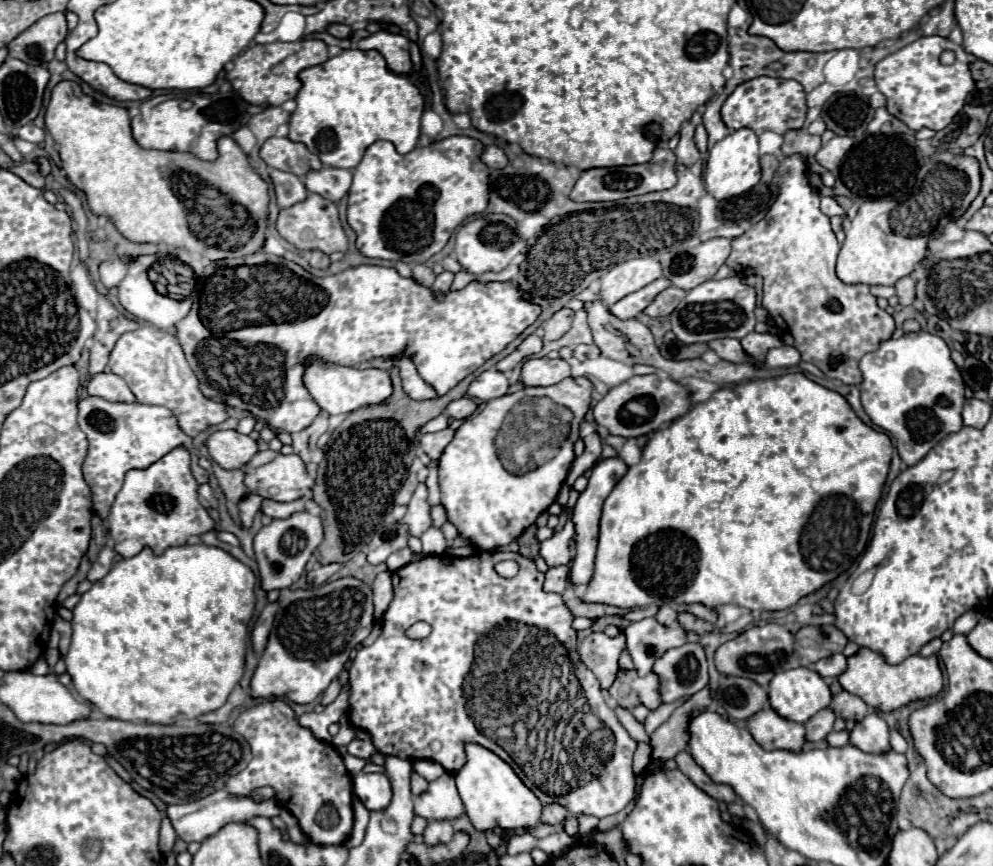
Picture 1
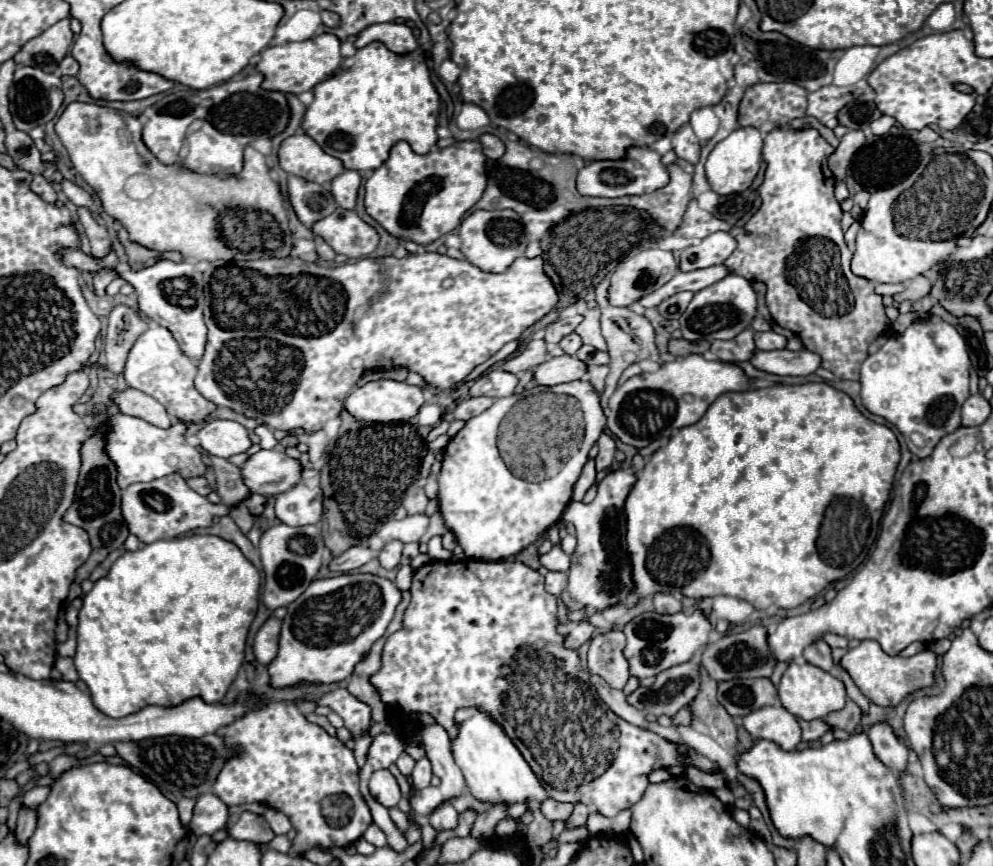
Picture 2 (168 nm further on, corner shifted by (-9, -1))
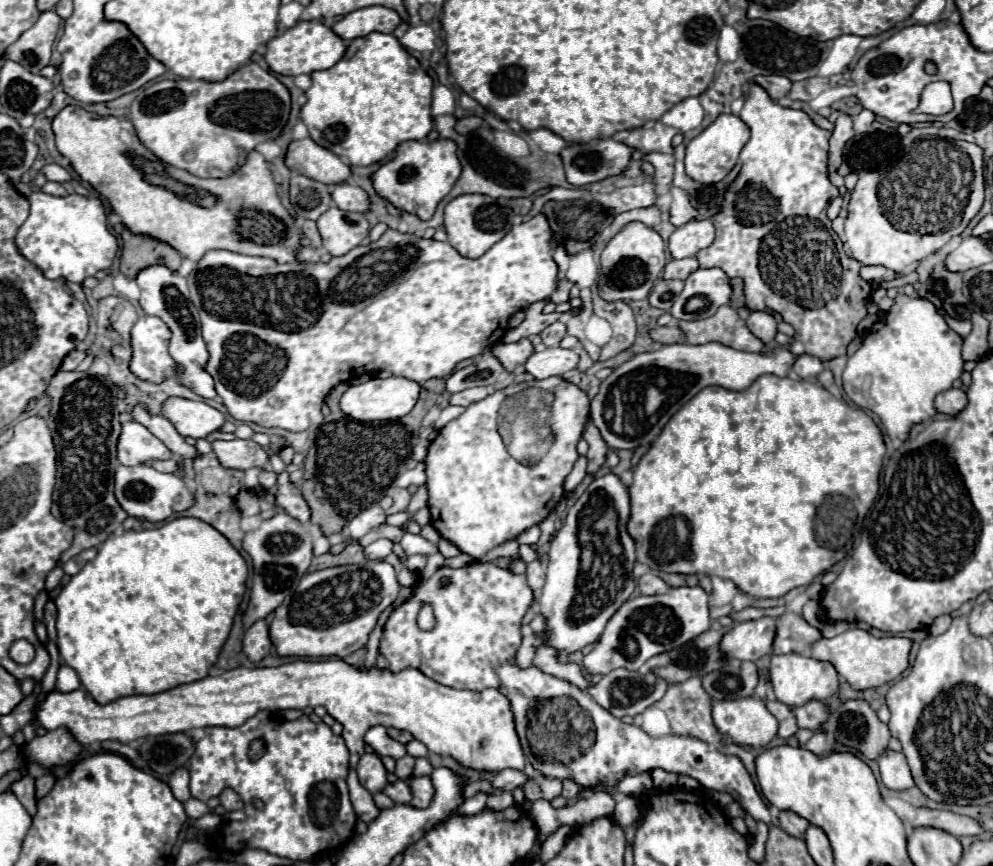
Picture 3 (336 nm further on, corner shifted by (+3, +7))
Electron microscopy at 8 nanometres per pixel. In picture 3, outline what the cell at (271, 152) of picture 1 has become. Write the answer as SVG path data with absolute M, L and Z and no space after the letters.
M312 138L292 140L284 164L294 174L308 176L322 184L338 184L350 178L350 168L342 164L334 152L320 148Z

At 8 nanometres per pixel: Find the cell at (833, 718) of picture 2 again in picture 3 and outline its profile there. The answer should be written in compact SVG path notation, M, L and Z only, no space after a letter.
M812 700L800 708L794 708L798 726L816 730L820 724L824 724L824 720L828 720L828 708L830 702L820 702L820 700Z

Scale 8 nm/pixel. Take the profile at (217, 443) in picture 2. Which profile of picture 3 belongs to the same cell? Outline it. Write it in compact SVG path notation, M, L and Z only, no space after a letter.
M168 398L164 402L162 414L174 424L174 428L182 436L190 436L196 440L208 438L212 432L218 432L226 422L226 416L216 408L204 402L192 402L184 398Z

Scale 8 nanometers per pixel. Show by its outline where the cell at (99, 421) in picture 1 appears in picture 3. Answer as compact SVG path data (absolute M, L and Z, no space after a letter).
M134 420L122 422L122 432L118 440L118 462L124 466L146 464L150 460L170 460L174 454L160 442L148 428Z

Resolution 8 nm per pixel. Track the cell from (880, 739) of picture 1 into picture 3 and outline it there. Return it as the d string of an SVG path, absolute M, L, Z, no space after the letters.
M886 750L884 754L878 756L878 766L880 766L882 782L890 790L906 790L906 788L914 786L914 780L910 776L910 768L906 764L906 758L900 752Z

